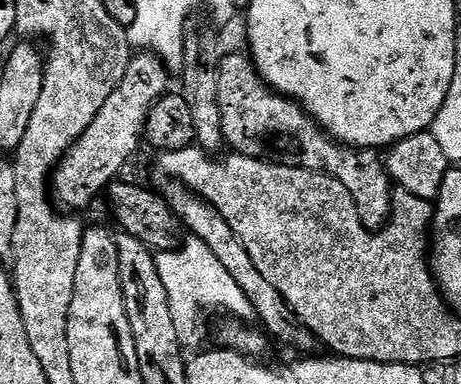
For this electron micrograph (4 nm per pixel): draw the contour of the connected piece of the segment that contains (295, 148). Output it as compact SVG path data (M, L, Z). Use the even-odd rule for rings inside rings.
M245 51L230 52L223 55L220 62L220 86L222 87L222 133L229 145L239 156L269 157L270 148L279 148L282 153L276 156L277 163L287 164L289 168L307 168L313 172L322 172L326 176L336 178L348 194L352 194L352 202L356 202L356 210L360 214L360 222L367 230L376 233L382 231L390 222L394 213L394 193L396 185L390 179L390 172L386 168L383 153L376 148L352 148L342 144L334 137L329 136L325 130L315 122L311 116L302 109L300 104L291 100L289 96L282 96L275 92L263 80L258 67Z

